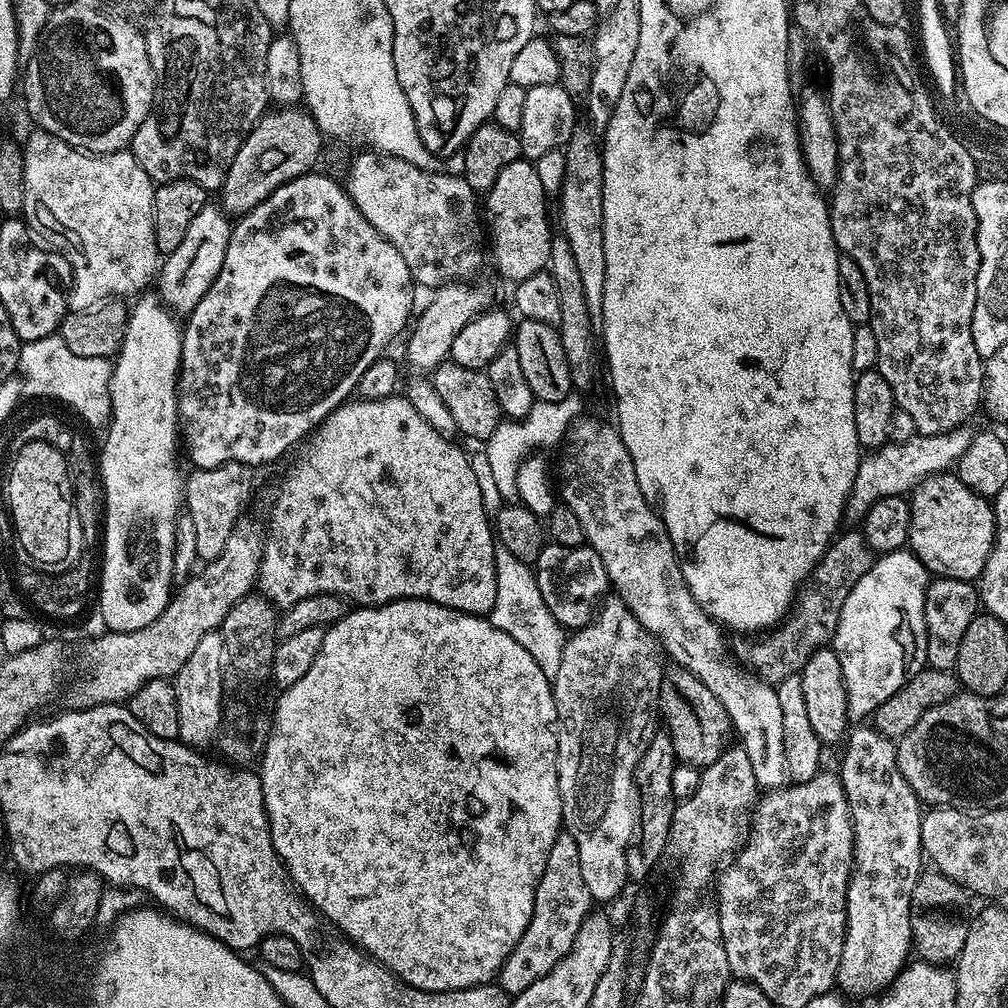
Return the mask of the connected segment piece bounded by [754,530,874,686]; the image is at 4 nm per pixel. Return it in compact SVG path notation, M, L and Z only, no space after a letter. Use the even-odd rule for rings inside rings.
M863 531L843 532L828 545L812 573L801 584L786 619L768 634L773 636L766 637L764 645L756 652L755 671L773 686L791 676L799 676L810 654L831 645L832 635L838 630L842 606L846 606L850 590L856 585L858 578L862 578L862 574L870 570L874 553L864 540Z

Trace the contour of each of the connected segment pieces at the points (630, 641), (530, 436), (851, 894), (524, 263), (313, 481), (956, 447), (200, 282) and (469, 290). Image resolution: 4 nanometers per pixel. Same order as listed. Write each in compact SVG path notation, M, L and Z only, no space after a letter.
M618 598L613 599L613 604L605 603L602 611L593 619L591 624L579 630L573 631L571 635L564 641L564 649L562 650L562 666L558 666L558 674L552 685L552 697L556 700L556 723L558 725L558 731L556 737L558 738L558 750L556 751L556 773L560 775L558 778L558 786L560 787L560 801L562 802L562 824L563 827L574 838L574 842L578 842L578 858L580 859L580 865L582 866L582 879L586 882L586 890L590 890L593 901L600 902L600 900L612 900L620 891L623 890L624 884L629 883L628 871L626 870L626 850L628 844L632 841L632 833L635 832L638 823L638 812L634 807L634 770L638 766L638 758L642 758L642 754L646 754L646 746L650 746L650 742L658 735L658 705L660 703L660 683L664 677L665 667L660 664L660 656L662 657L662 649L656 639L651 636L649 632L644 629L642 622L638 622L638 618L634 618L634 614L628 609L623 602Z
M576 394L568 395L566 398L562 398L560 402L544 402L536 400L532 409L520 419L504 418L501 419L500 424L494 430L494 434L490 434L490 438L483 445L482 451L486 454L486 458L490 462L490 471L494 473L494 482L498 485L498 494L501 501L504 502L516 502L520 499L518 492L518 472L521 464L524 463L530 456L537 450L544 450L540 448L552 448L555 449L557 445L563 441L564 434L568 429L572 421L577 416L581 415L582 408L580 408L581 397Z
M856 726L847 733L844 748L844 761L838 767L838 775L844 793L848 799L848 809L852 814L852 829L856 834L856 855L854 857L854 869L852 879L848 883L846 893L846 927L844 929L844 947L842 948L842 958L838 962L838 970L836 971L836 984L841 993L847 994L849 997L856 996L872 996L883 993L888 985L896 979L903 968L909 963L912 947L912 895L914 894L914 886L920 881L922 875L922 867L920 868L920 858L922 860L922 849L920 842L920 824L922 817L922 802L914 794L914 790L910 786L910 782L906 782L906 778L902 778L902 770L898 766L898 758L896 757L897 741L890 739L876 731L875 727L860 728L864 726Z
M515 160L502 170L485 197L484 218L490 228L491 251L493 248L499 272L516 284L547 267L554 239L546 218L544 182L537 168L533 161Z
M397 394L381 400L349 399L320 423L319 428L307 437L299 452L300 457L293 462L292 469L285 474L284 481L276 492L276 501L268 516L268 533L263 533L262 536L259 595L280 610L294 606L294 602L302 602L302 598L310 598L319 592L333 592L356 606L379 606L389 604L392 600L433 600L435 604L453 608L456 612L466 612L469 616L487 617L491 613L496 593L498 540L494 535L490 513L482 502L482 490L478 486L478 478L474 478L474 466L469 453L464 453L452 438L430 426L430 422L426 422L426 418L422 418L422 414L414 410L407 395Z
M961 426L953 432L943 432L937 436L915 435L909 440L897 440L883 444L880 448L869 451L861 459L854 486L848 495L847 519L863 521L864 516L882 498L904 496L911 493L920 481L928 476L939 476L947 473L960 459L960 455L970 446L974 435L973 429Z
M209 202L202 210L198 210L197 216L190 221L186 238L182 238L178 250L163 257L158 268L158 296L173 313L192 312L194 306L198 306L198 302L206 294L206 290L210 290L214 278L218 278L222 270L222 262L226 262L226 246L230 246L233 227L233 221L226 215L223 207Z
M466 282L444 284L443 287L435 289L433 296L434 299L423 310L420 318L417 317L416 330L411 334L406 348L409 360L426 372L434 370L437 365L447 359L459 330L462 330L467 322L472 321L493 305L491 304L492 296L488 289L478 284L468 286Z

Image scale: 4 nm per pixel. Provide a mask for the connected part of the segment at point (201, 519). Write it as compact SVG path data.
M230 462L217 468L206 468L193 471L192 477L186 480L186 500L188 496L187 515L191 516L198 533L198 554L213 560L222 554L226 538L237 531L236 519L244 512L248 499L252 496L252 472L247 464Z

